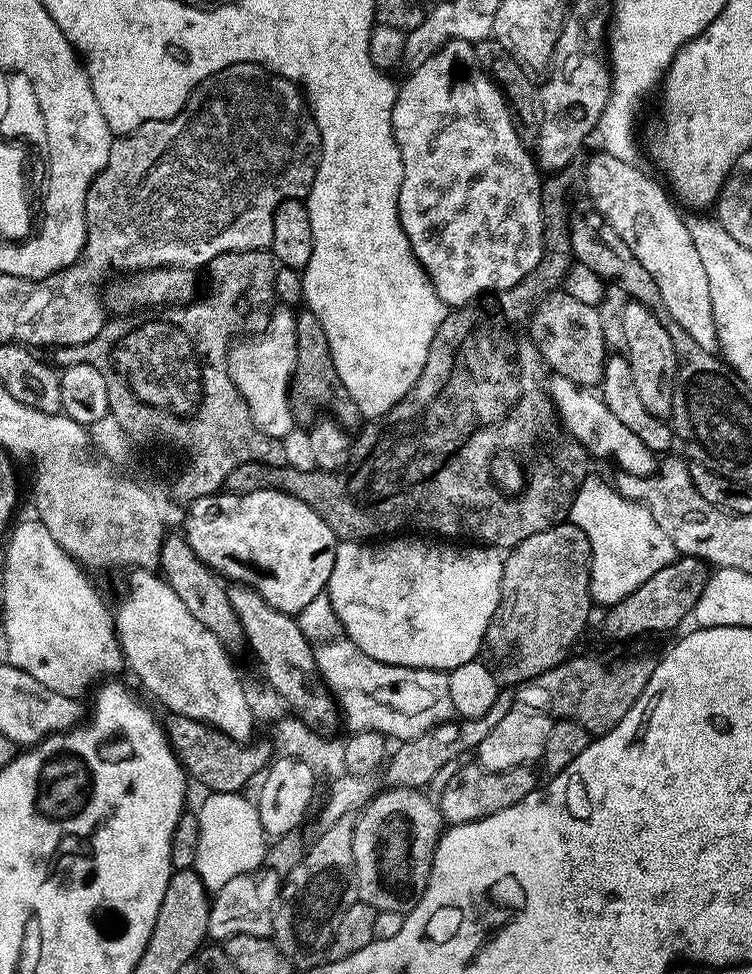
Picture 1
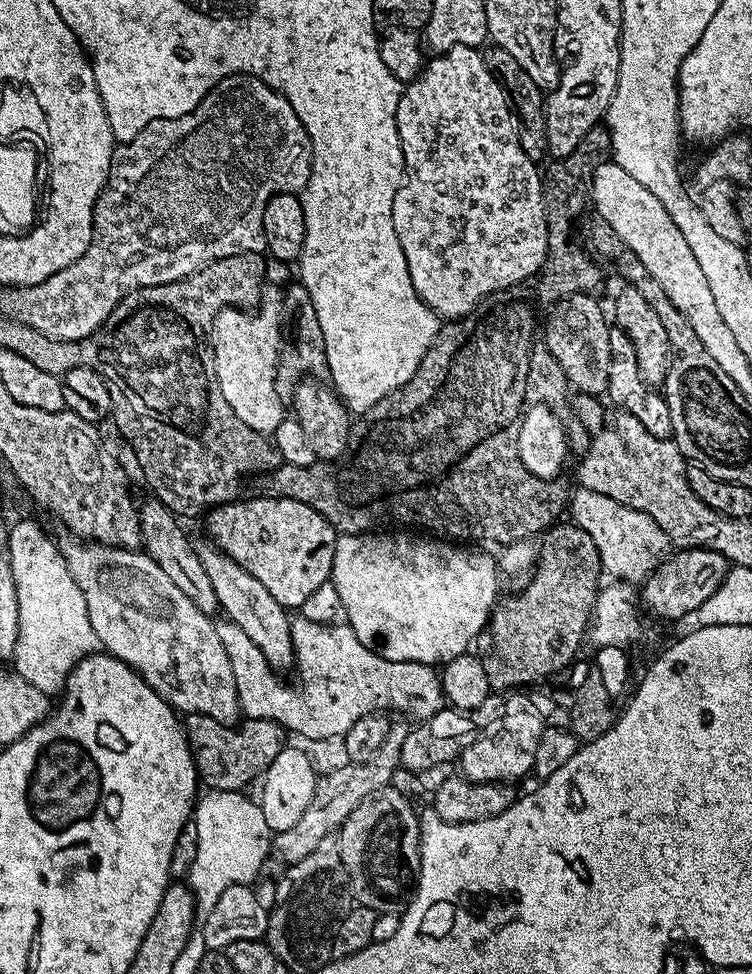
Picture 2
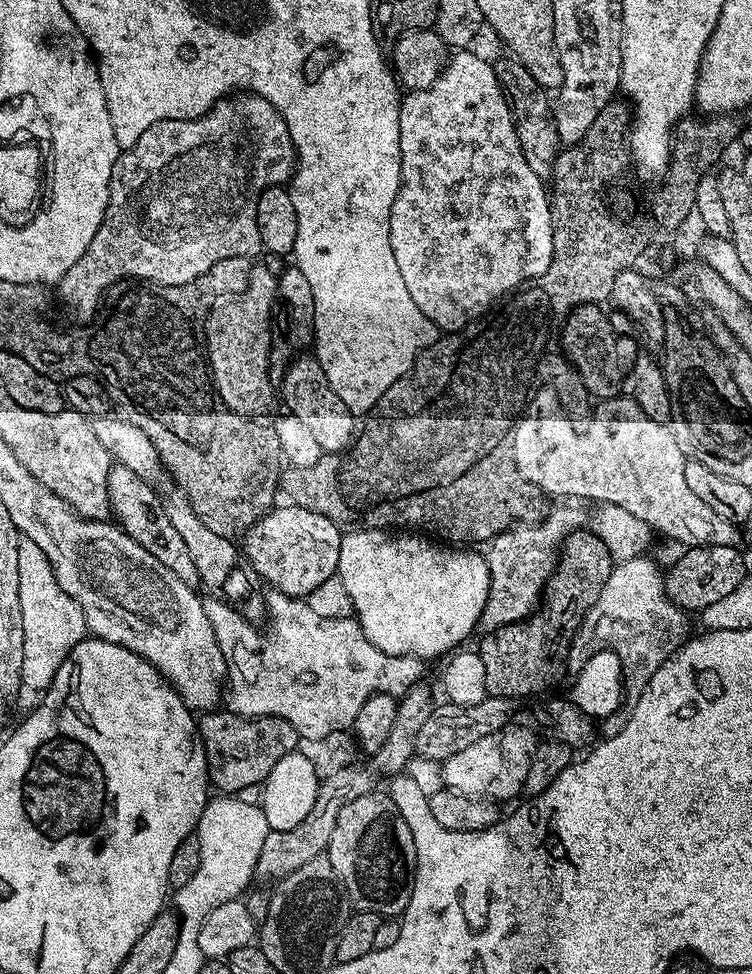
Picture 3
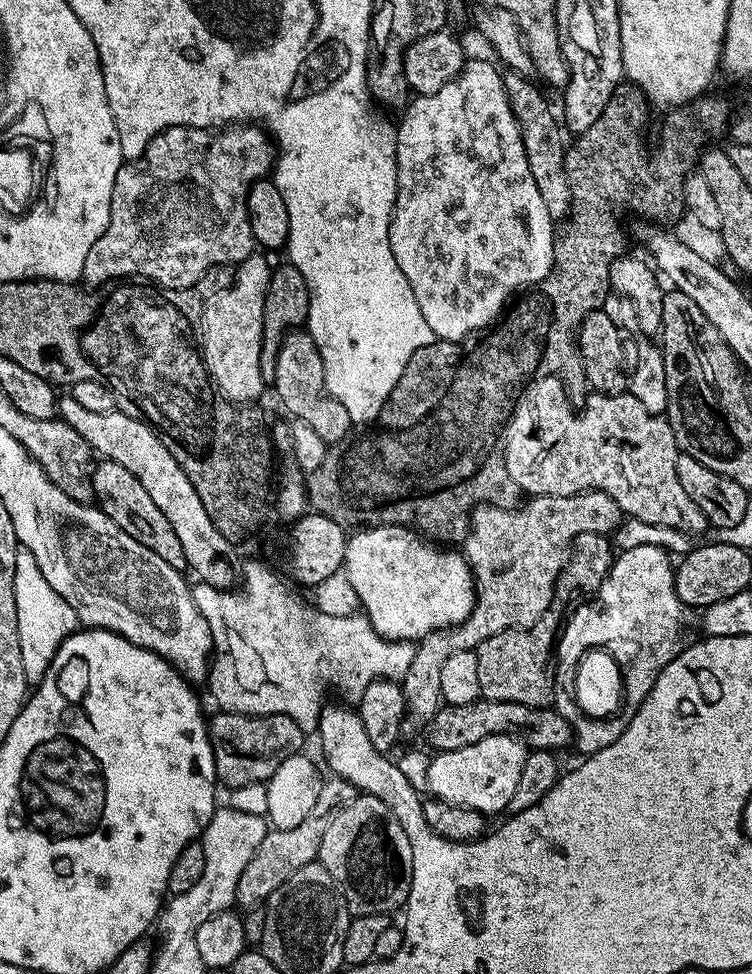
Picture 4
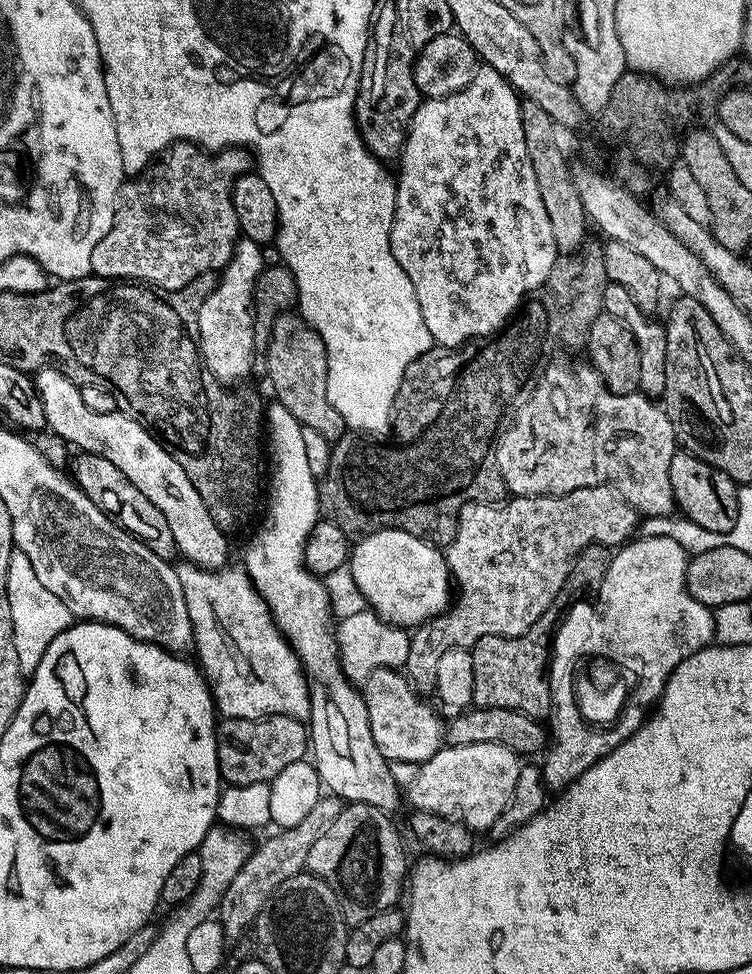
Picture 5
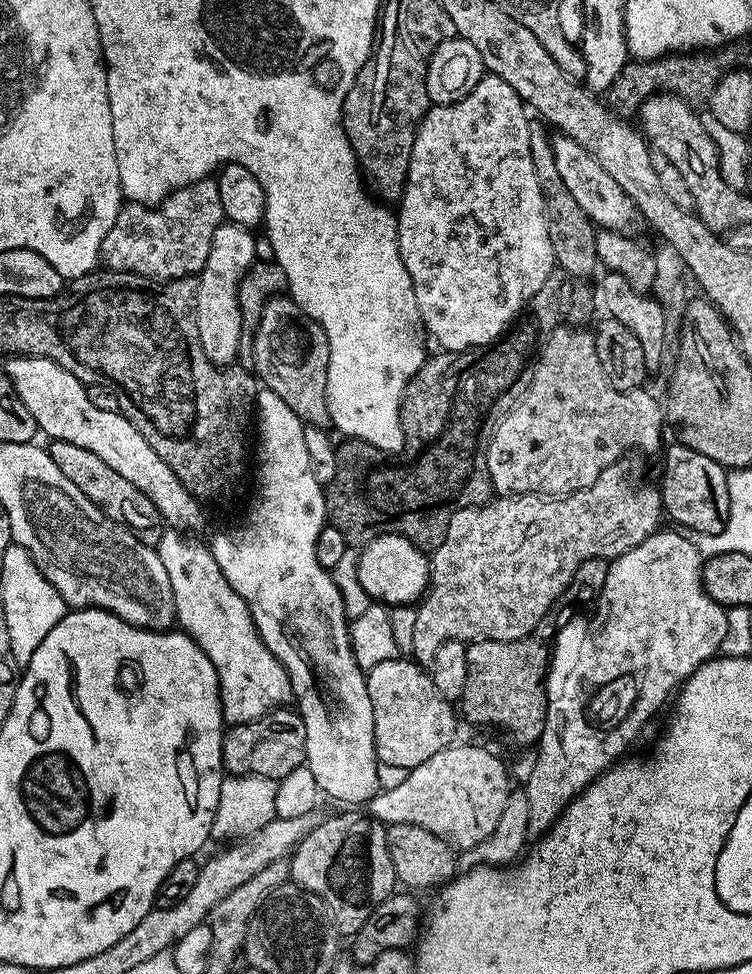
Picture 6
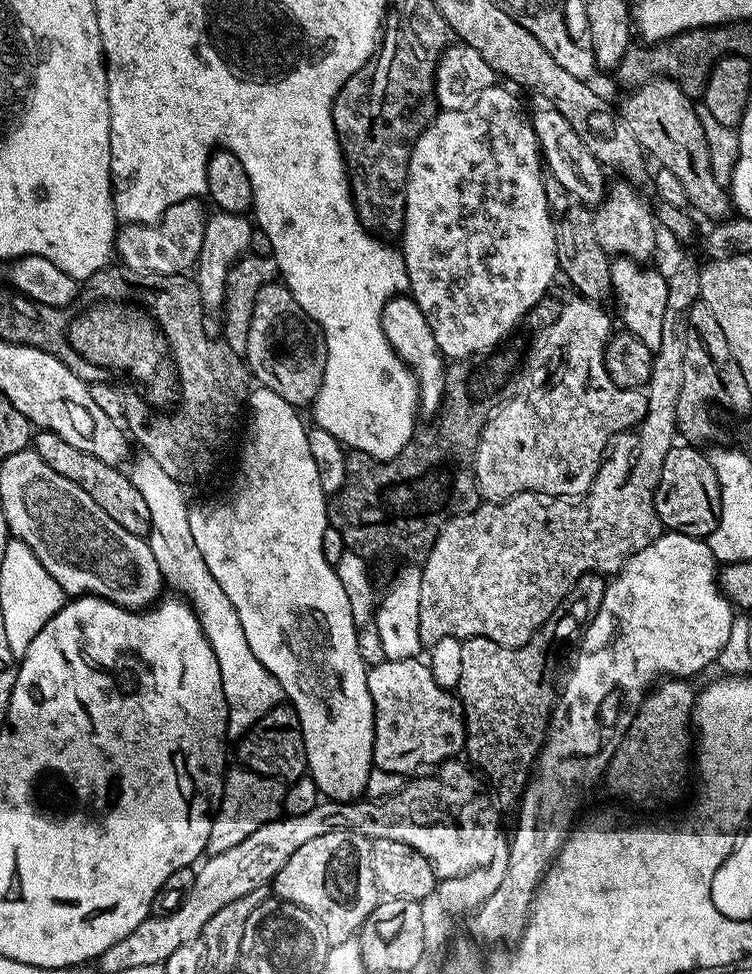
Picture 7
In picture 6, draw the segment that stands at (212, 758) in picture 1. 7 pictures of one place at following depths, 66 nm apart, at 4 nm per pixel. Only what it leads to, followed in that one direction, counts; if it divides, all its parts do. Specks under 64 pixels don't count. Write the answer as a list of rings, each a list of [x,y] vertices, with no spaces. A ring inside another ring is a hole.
[[[285,706],[251,720],[248,724],[231,725],[224,733],[222,758],[225,773],[234,776],[261,776],[279,781],[306,764],[306,726],[299,711]]]

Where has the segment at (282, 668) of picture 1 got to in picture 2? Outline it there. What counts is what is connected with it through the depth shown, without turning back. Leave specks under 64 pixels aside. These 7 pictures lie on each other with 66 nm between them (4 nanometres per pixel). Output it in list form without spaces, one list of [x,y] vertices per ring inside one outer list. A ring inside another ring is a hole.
[[[202,542],[196,544],[198,562],[202,562],[202,570],[206,570],[206,578],[210,578],[210,586],[214,586],[214,594],[219,611],[225,612],[227,619],[238,630],[246,633],[246,638],[262,650],[262,658],[273,670],[291,669],[296,663],[294,642],[292,641],[292,620],[285,608],[276,601],[274,594],[254,578],[254,574],[246,574],[240,566],[225,556],[215,544]]]

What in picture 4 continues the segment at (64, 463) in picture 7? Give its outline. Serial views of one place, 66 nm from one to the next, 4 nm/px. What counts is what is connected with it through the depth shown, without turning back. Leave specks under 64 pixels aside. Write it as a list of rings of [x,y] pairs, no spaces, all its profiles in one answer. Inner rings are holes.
[[[101,459],[99,463],[97,468],[95,465],[91,469],[90,475],[92,495],[100,511],[106,513],[122,530],[126,530],[126,534],[130,534],[130,538],[134,538],[138,542],[142,542],[142,546],[154,550],[154,554],[158,554],[158,558],[162,558],[162,562],[181,570],[187,569],[188,563],[182,554],[182,542],[178,542],[178,534],[174,534],[174,529],[170,527],[166,514],[162,514],[162,510],[158,510],[158,506],[152,501],[150,494],[146,494],[142,482],[138,482],[138,478],[134,478],[134,474],[130,474],[130,470],[126,470],[126,466],[118,466],[118,462]]]

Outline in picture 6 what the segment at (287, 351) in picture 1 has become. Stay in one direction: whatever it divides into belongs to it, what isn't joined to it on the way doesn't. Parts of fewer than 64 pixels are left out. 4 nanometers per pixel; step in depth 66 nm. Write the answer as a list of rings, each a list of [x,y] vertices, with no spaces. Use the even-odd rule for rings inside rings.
[[[227,222],[220,224],[218,230],[214,230],[214,238],[210,242],[210,254],[198,273],[196,280],[198,338],[202,342],[206,358],[210,358],[210,362],[217,366],[232,366],[237,363],[236,355],[240,352],[240,339],[246,336],[242,310],[238,302],[238,290],[242,278],[252,269],[253,264],[257,263],[256,239],[251,228]]]

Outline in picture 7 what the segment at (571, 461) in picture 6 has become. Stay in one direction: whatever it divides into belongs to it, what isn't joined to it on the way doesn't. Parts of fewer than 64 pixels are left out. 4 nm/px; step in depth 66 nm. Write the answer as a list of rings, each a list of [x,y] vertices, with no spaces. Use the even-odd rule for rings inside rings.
[[[570,292],[561,299],[557,320],[531,341],[529,374],[524,380],[523,392],[503,407],[503,412],[493,412],[484,424],[476,447],[475,470],[476,489],[485,501],[508,500],[519,492],[541,492],[561,498],[583,496],[606,455],[610,437],[635,429],[641,421],[641,405],[632,401],[633,393],[629,389],[619,388],[613,382],[604,365],[604,347],[614,331],[612,320],[580,295]]]

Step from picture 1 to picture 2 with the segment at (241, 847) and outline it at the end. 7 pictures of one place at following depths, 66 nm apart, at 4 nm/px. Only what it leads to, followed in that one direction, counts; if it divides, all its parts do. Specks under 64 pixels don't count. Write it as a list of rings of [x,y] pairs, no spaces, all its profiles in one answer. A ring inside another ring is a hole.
[[[204,794],[195,801],[194,823],[198,830],[198,858],[196,867],[188,871],[186,883],[196,899],[197,917],[204,917],[207,911],[217,905],[220,892],[226,890],[230,884],[253,883],[252,876],[261,874],[262,862],[270,856],[270,843],[273,833],[266,826],[266,814],[260,812],[259,803],[254,802],[248,794]]]

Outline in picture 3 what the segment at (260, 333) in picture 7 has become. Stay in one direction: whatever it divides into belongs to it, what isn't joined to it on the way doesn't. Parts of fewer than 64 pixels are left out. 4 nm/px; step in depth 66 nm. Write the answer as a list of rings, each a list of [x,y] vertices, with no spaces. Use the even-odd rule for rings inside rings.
[[[301,354],[293,360],[284,375],[283,388],[284,404],[288,407],[285,409],[310,429],[312,437],[318,441],[321,453],[343,452],[352,443],[358,432],[357,417],[348,409],[346,402],[342,402],[342,398],[338,398],[338,394],[334,394],[315,355]]]

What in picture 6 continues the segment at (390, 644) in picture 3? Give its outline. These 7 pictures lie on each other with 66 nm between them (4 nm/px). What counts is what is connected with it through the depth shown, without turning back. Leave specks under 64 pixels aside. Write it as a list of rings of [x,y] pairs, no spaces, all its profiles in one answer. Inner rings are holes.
[[[379,536],[363,545],[359,553],[358,582],[362,582],[362,590],[366,590],[369,598],[385,606],[415,605],[428,591],[429,579],[430,560],[425,549],[405,536]]]

